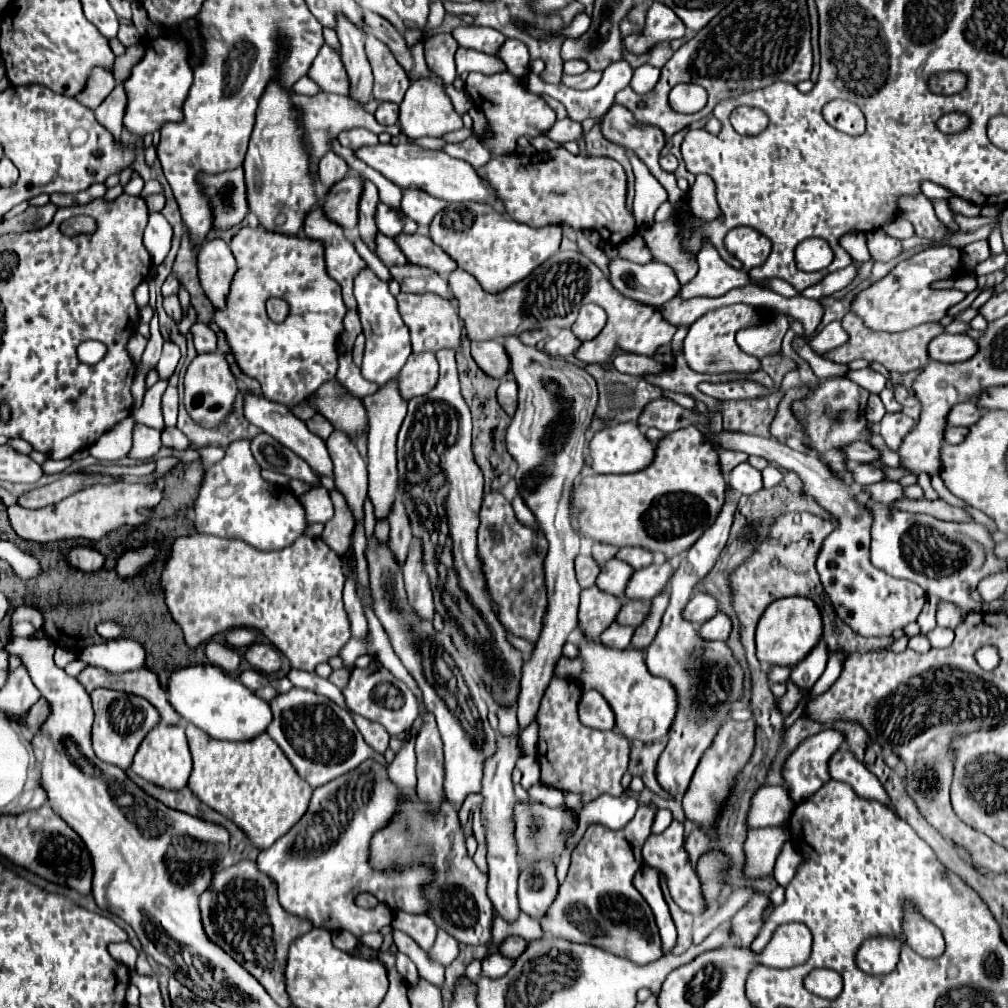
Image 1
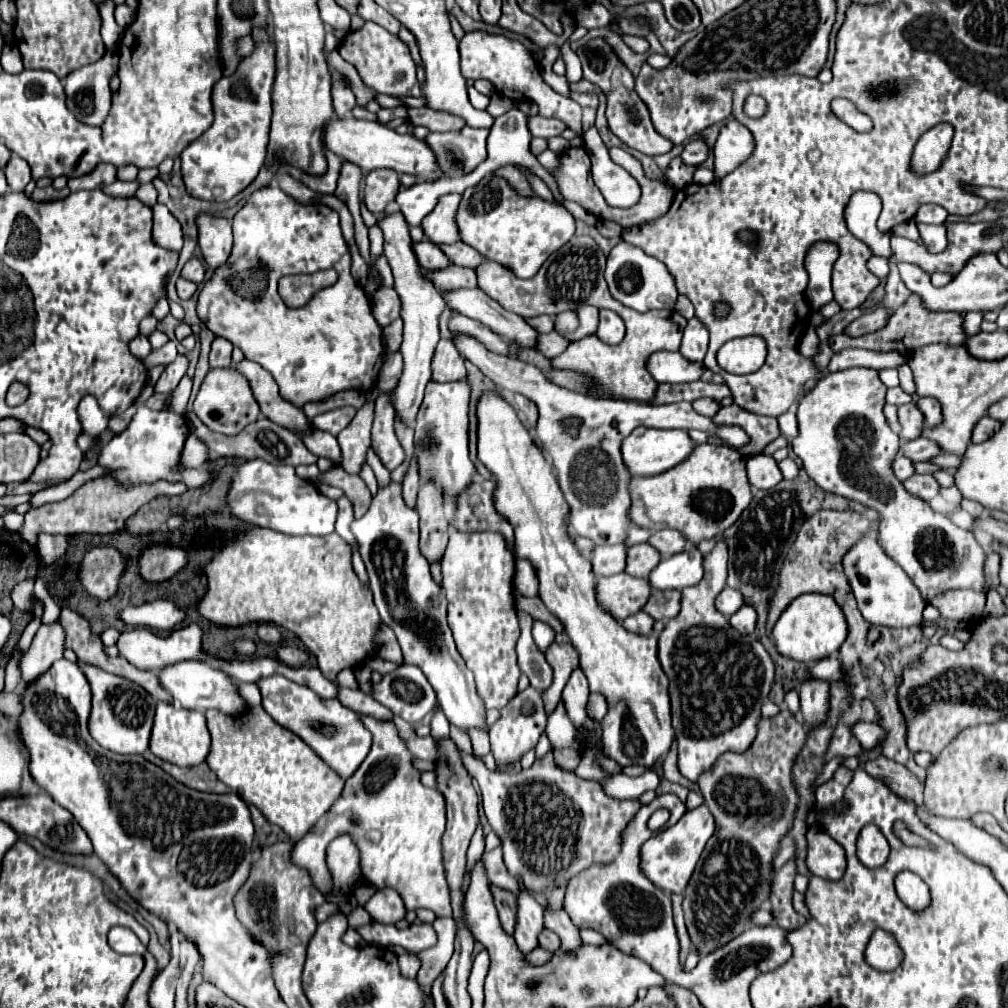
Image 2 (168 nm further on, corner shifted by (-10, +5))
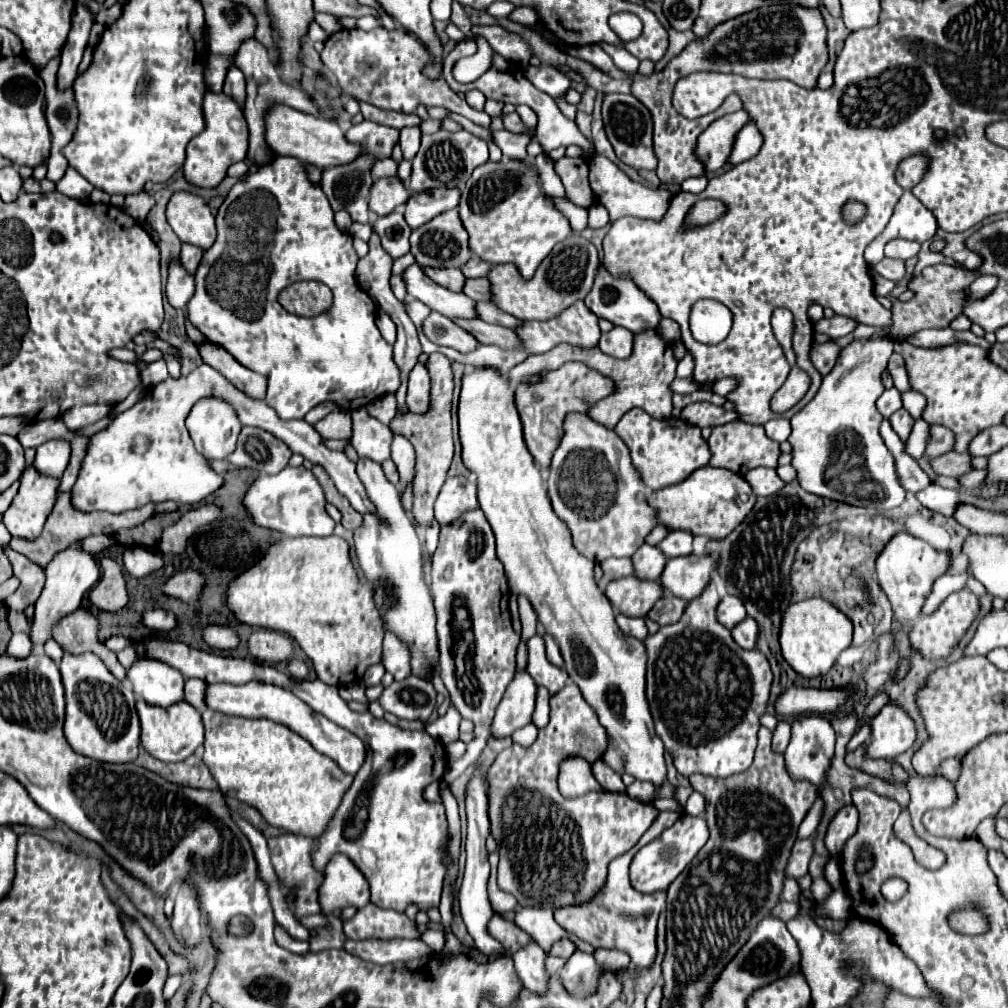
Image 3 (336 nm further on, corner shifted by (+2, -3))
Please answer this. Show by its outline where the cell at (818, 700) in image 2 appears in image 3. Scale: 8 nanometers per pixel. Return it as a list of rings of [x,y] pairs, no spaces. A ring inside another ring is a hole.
[[[804,715],[792,723],[792,741],[784,753],[786,769],[792,779],[812,781],[812,785],[820,791],[826,785],[826,775],[830,771],[830,761],[834,757],[836,735],[830,721],[822,715]]]

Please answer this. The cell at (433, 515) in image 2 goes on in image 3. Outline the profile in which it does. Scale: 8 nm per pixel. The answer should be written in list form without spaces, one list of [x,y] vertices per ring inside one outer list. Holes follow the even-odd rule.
[[[432,353],[426,363],[430,377],[432,377],[432,389],[430,389],[430,407],[428,413],[416,415],[408,410],[406,413],[397,413],[390,422],[392,433],[404,433],[404,437],[410,437],[410,443],[416,449],[416,477],[414,477],[414,505],[412,505],[412,517],[422,525],[428,527],[434,519],[434,501],[438,497],[440,487],[446,481],[448,467],[452,463],[454,455],[454,441],[452,441],[452,421],[450,421],[450,407],[452,407],[452,369],[450,361],[442,353]]]

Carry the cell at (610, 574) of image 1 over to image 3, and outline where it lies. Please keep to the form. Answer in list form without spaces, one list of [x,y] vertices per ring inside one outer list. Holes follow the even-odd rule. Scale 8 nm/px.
[[[642,545],[632,555],[632,561],[634,561],[634,575],[640,579],[650,579],[650,581],[660,579],[660,573],[664,571],[664,565],[668,563],[664,553],[660,553],[660,549],[654,545]]]

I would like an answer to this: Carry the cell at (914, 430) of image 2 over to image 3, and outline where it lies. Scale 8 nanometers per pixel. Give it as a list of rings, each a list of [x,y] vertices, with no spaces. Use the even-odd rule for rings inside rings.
[[[900,409],[896,411],[892,417],[890,417],[890,423],[892,423],[892,429],[896,431],[896,435],[906,441],[910,431],[912,431],[912,425],[914,425],[914,419],[910,417],[910,413],[906,413],[906,409]]]

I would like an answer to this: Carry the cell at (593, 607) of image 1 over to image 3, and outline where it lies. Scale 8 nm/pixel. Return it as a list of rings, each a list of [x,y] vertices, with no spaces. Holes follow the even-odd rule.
[[[634,575],[610,581],[606,587],[610,603],[628,617],[646,617],[652,605],[664,595],[658,581],[644,581]]]

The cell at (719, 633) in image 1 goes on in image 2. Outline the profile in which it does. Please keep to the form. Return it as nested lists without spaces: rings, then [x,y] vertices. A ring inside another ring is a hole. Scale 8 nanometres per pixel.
[[[742,605],[736,615],[728,617],[728,621],[738,633],[752,633],[756,625],[756,611],[750,605]]]

